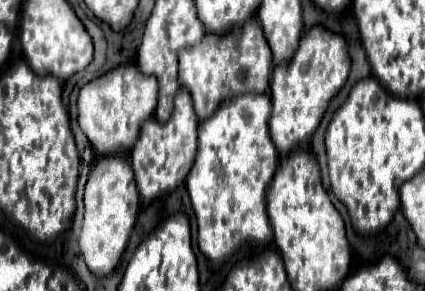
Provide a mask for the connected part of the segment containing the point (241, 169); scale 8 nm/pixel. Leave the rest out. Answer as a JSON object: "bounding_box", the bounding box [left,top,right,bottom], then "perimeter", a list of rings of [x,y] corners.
{"bounding_box":[186,96,278,268],"perimeter":[[[238,96],[238,100],[226,100],[210,120],[198,126],[198,156],[186,178],[192,210],[198,220],[198,248],[208,258],[210,266],[220,268],[236,248],[246,240],[268,242],[272,240],[272,226],[266,214],[266,190],[272,182],[272,172],[278,168],[278,152],[268,138],[268,118],[272,112],[270,96]]]}

